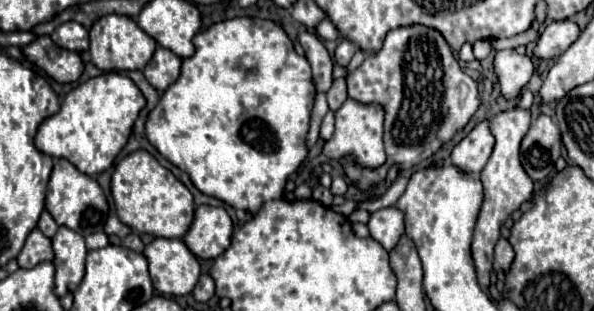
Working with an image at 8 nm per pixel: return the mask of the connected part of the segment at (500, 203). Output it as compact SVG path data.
M513 109L499 113L491 119L491 131L495 135L495 147L493 153L481 171L481 181L485 189L485 199L483 207L475 225L475 235L473 235L473 261L475 261L475 271L481 289L489 289L489 275L491 275L491 263L493 263L493 249L501 237L501 225L507 221L507 217L521 207L521 203L529 201L533 197L533 181L531 177L523 171L519 163L519 143L523 135L529 131L531 125L531 113L523 109Z

